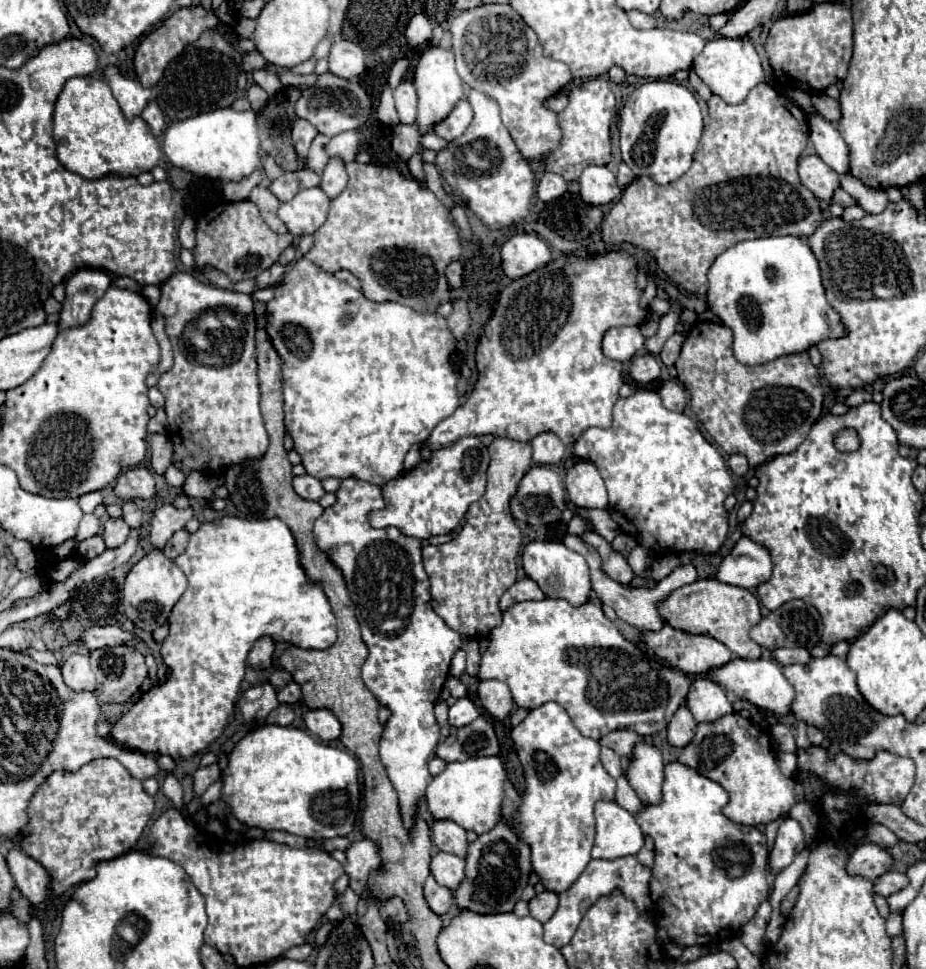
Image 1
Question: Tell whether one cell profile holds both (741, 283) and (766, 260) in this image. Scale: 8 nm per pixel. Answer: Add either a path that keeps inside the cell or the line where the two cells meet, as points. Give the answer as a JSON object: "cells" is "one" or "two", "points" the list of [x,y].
{"cells":"one","points":[[748,267],[767,255]]}

